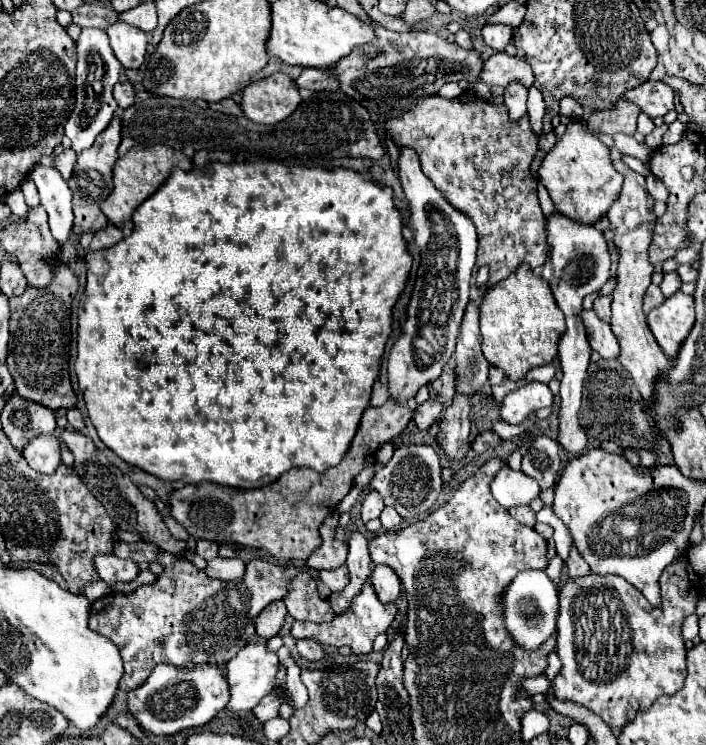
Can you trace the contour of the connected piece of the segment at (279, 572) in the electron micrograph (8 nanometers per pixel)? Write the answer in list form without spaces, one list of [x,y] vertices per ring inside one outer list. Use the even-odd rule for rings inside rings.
[[[160,550],[160,558],[156,558],[156,562],[162,564],[162,568],[164,568],[156,576],[156,582],[138,586],[130,594],[110,592],[104,598],[92,602],[92,606],[90,606],[88,626],[96,634],[102,634],[108,640],[112,640],[120,650],[120,656],[124,662],[124,676],[120,678],[122,692],[128,692],[134,686],[140,686],[148,678],[148,674],[154,670],[154,666],[162,664],[162,662],[178,666],[178,668],[190,668],[200,662],[222,668],[254,636],[256,616],[268,604],[286,598],[290,580],[300,572],[300,568],[296,568],[296,566],[278,566],[278,564],[270,564],[266,560],[250,560],[246,564],[244,578],[240,578],[236,582],[224,582],[224,580],[208,578],[190,560],[186,560],[182,556],[174,556],[164,550]]]

